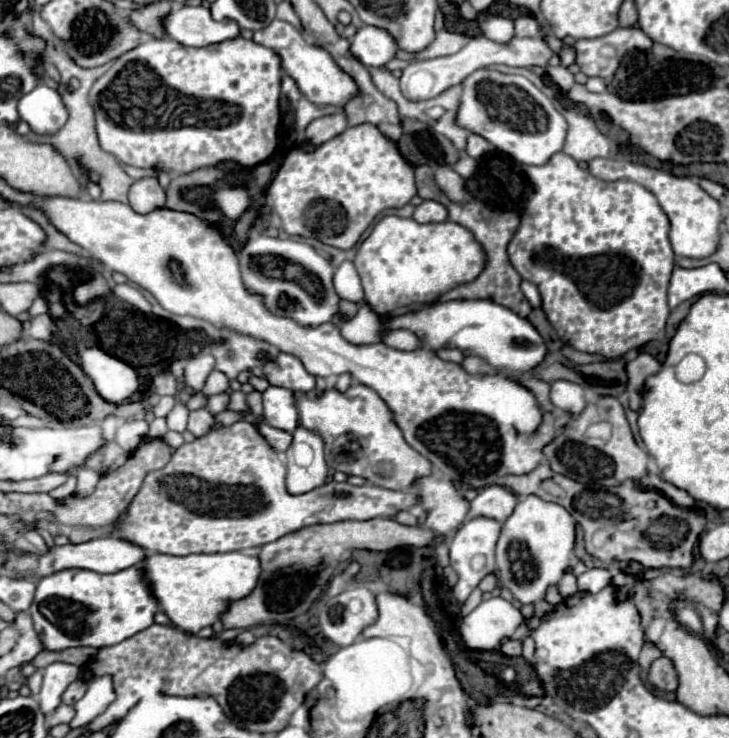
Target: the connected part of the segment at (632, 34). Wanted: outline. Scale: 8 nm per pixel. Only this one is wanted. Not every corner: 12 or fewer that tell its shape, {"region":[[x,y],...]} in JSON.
{"region":[[638,28],[574,42],[586,76],[610,80],[630,50],[650,50]]}

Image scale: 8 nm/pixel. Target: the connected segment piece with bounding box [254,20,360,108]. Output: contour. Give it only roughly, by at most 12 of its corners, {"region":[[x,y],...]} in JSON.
{"region":[[272,20],[254,42],[272,48],[300,92],[342,108],[358,84],[288,22]]}

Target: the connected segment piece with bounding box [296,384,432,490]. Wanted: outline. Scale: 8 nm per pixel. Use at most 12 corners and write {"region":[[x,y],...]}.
{"region":[[372,388],[298,394],[300,424],[354,436],[362,458],[334,470],[390,490],[430,476]]}

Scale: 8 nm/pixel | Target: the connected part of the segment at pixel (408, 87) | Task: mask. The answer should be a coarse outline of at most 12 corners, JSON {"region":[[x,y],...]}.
{"region":[[472,38],[456,54],[408,64],[400,88],[428,100],[492,64],[548,68],[542,38]]}

